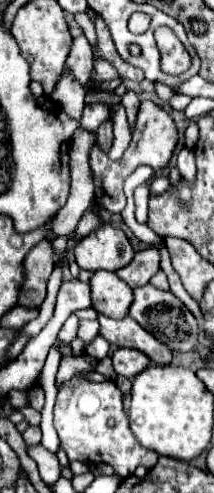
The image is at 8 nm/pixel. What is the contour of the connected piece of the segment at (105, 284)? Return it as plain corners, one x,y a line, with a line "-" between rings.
100,270
90,280
92,308
108,318
124,318
132,304
132,288
108,270

